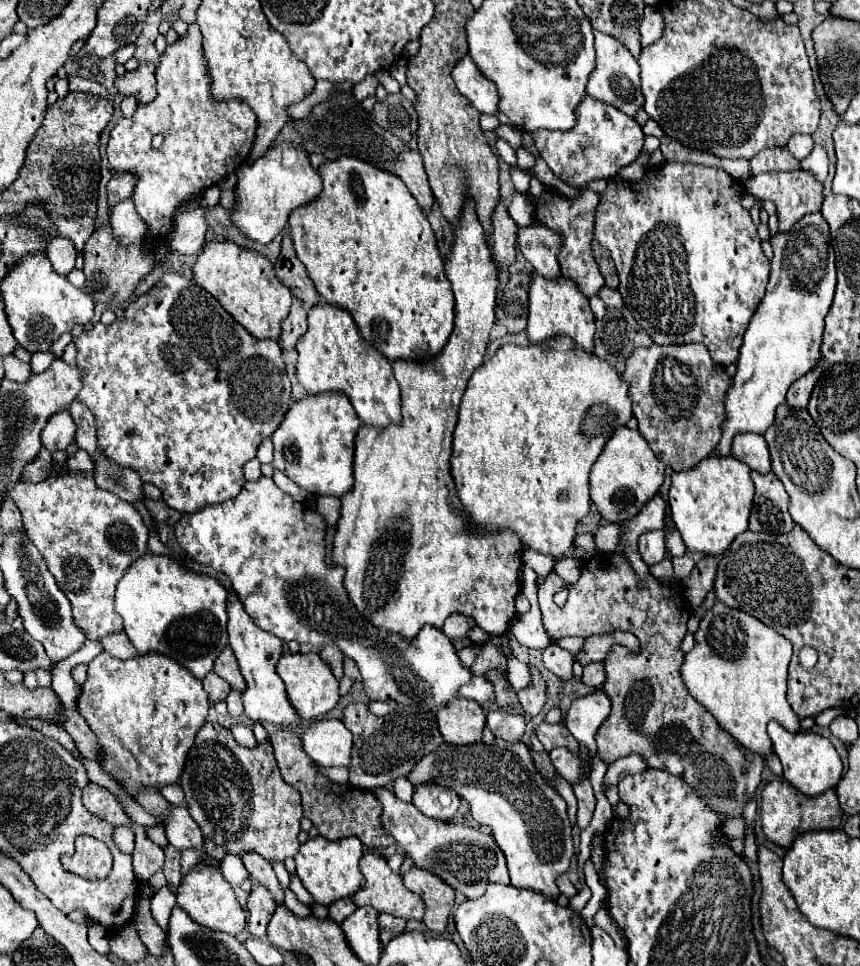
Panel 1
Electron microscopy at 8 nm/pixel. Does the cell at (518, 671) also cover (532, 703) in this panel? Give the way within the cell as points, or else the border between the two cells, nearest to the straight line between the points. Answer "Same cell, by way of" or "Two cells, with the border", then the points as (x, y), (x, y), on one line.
Two cells, with the border (517, 693), (519, 692), (519, 690), (522, 690), (523, 688), (526, 688), (529, 685), (529, 666)

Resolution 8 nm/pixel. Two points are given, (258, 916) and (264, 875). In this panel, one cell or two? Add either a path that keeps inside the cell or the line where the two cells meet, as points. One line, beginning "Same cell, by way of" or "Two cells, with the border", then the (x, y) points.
Two cells, with the border (254, 885), (260, 884), (262, 885), (262, 887), (265, 887), (266, 891), (270, 892), (270, 895), (273, 896), (275, 902), (279, 906)

